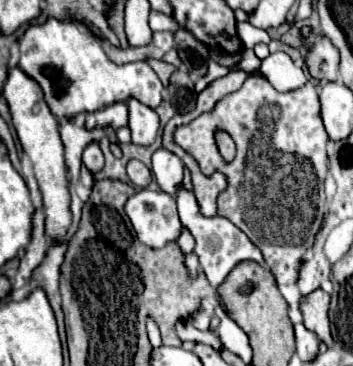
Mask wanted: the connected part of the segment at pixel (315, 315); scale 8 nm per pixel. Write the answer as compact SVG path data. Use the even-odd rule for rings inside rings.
M316 289L302 297L300 313L304 317L304 327L316 333L318 339L330 347L332 335L330 335L330 321L328 321L328 305L330 305L330 295L322 289Z

